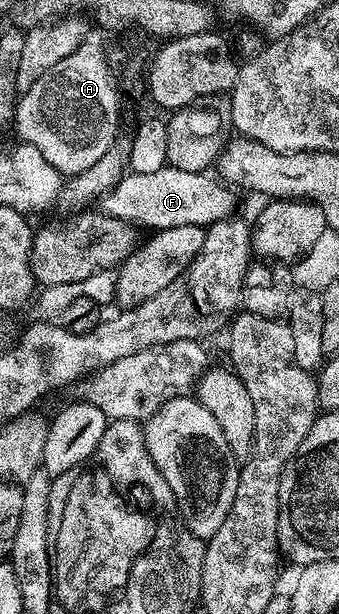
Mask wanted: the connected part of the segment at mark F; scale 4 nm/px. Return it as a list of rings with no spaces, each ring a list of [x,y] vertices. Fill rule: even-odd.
[[[169,166],[153,171],[152,174],[130,172],[123,175],[122,180],[114,188],[102,193],[100,208],[112,218],[123,220],[126,224],[150,228],[146,230],[188,224],[209,226],[231,215],[231,189],[225,183],[215,180],[206,172],[176,170]]]

